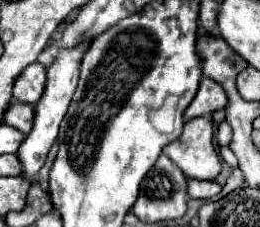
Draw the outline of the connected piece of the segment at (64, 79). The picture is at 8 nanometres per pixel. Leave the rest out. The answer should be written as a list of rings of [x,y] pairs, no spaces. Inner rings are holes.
[[[81,43],[77,47],[71,49],[63,49],[59,51],[59,55],[55,57],[53,65],[47,69],[47,87],[39,99],[39,103],[35,105],[35,123],[31,133],[25,137],[23,147],[19,147],[19,161],[23,163],[23,177],[33,179],[33,175],[43,167],[45,157],[53,145],[53,141],[57,139],[57,131],[59,131],[59,123],[67,113],[67,107],[71,103],[71,97],[75,93],[77,87],[77,79],[79,79],[79,65],[81,59],[85,55],[85,51],[89,49],[89,43]]]

